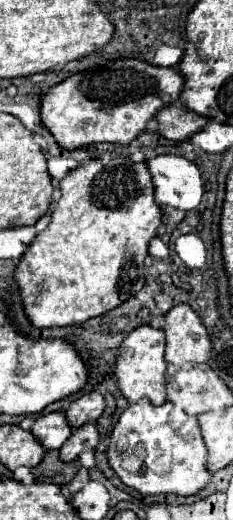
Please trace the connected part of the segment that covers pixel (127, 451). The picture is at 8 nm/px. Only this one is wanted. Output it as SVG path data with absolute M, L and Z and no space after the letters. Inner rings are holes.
M148 401L130 405L112 429L106 455L120 481L142 495L194 495L210 479L206 471L208 453L196 417L170 405L154 407Z

